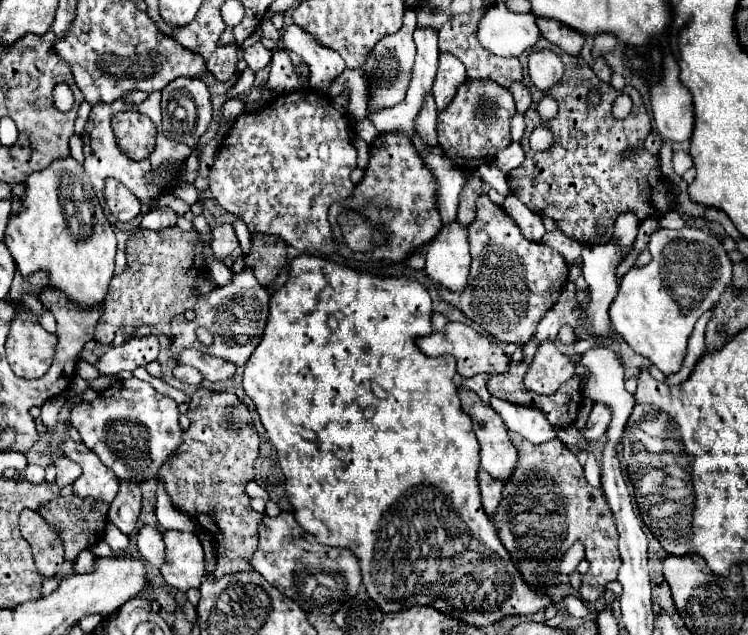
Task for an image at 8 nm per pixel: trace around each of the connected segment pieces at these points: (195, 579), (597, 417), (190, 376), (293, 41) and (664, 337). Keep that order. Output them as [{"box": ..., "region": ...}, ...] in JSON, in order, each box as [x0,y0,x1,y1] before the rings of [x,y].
[{"box":[160,531,206,591],"region":[[[164,531],[162,537],[166,543],[166,563],[160,571],[164,581],[178,591],[200,587],[206,573],[206,561],[196,533]]]},{"box":[578,403,610,443],"region":[[[596,403],[596,405],[592,407],[592,413],[590,413],[588,421],[586,421],[586,427],[584,427],[584,429],[578,429],[578,433],[580,433],[586,441],[590,441],[590,443],[592,443],[592,441],[602,441],[608,423],[610,423],[610,411],[608,411],[608,407]]]},{"box":[174,365,200,385],"region":[[[176,365],[174,367],[174,377],[182,383],[188,383],[188,385],[200,385],[200,373],[194,367]]]},{"box":[282,23,346,93],"region":[[[294,23],[282,31],[282,47],[302,57],[302,61],[310,67],[310,87],[322,93],[326,93],[332,77],[338,77],[346,67],[340,53],[320,45],[312,33]]]},{"box":[610,227,732,375],"region":[[[660,227],[650,235],[646,249],[652,261],[624,273],[620,291],[610,305],[610,319],[632,351],[648,357],[664,375],[670,375],[682,367],[694,323],[718,303],[730,285],[732,261],[718,235],[694,227]]]}]

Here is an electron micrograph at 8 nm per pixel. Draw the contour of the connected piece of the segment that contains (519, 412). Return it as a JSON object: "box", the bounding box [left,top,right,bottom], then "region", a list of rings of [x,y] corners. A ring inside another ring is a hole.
{"box":[490,397,556,443],"region":[[[492,397],[490,405],[494,407],[494,411],[500,413],[500,417],[504,419],[504,423],[510,431],[520,433],[530,443],[544,443],[544,441],[550,441],[556,437],[556,429],[534,407],[514,405],[514,403],[496,399],[496,397]]]}

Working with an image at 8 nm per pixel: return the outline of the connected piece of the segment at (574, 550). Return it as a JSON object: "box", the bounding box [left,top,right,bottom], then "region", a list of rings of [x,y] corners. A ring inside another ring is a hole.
{"box":[558,543,584,575],"region":[[[574,543],[574,545],[568,549],[568,553],[564,553],[564,557],[560,559],[560,569],[558,569],[558,573],[564,573],[564,575],[572,573],[582,559],[584,559],[584,547],[582,547],[582,543]]]}

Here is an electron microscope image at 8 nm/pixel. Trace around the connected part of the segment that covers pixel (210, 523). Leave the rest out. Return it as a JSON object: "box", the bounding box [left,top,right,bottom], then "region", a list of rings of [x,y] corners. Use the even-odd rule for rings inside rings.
{"box":[158,387,264,579],"region":[[[200,387],[190,397],[188,417],[190,417],[190,427],[184,433],[184,443],[176,449],[172,459],[168,459],[162,465],[158,477],[162,479],[164,489],[166,489],[168,497],[172,499],[174,507],[178,511],[182,511],[184,515],[192,517],[202,531],[208,531],[212,535],[214,547],[218,553],[218,563],[216,563],[214,575],[220,579],[228,573],[248,571],[248,569],[252,569],[250,559],[258,545],[258,525],[264,517],[250,507],[250,497],[244,491],[246,483],[254,479],[254,461],[258,457],[258,445],[260,445],[256,425],[252,421],[248,407],[240,401],[238,395],[226,393],[226,391],[216,393],[216,391],[210,391],[204,387]]]}

